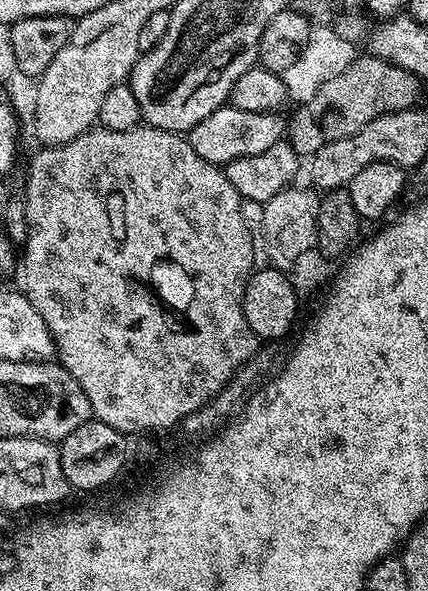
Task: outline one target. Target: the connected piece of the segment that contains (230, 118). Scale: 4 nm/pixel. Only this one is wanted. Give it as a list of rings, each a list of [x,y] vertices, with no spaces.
[[[226,105],[211,113],[211,117],[203,117],[199,125],[187,132],[187,138],[191,149],[195,149],[203,161],[224,165],[236,159],[251,157],[255,153],[263,153],[271,149],[271,145],[282,142],[284,135],[281,134],[285,131],[285,123],[281,117],[271,111],[247,113],[238,107]]]

